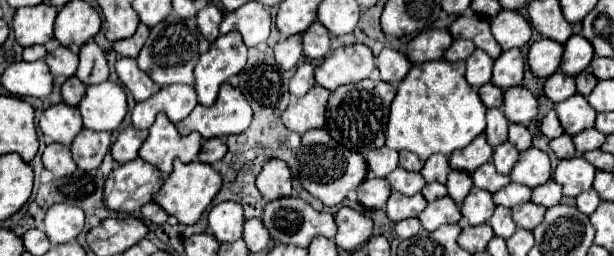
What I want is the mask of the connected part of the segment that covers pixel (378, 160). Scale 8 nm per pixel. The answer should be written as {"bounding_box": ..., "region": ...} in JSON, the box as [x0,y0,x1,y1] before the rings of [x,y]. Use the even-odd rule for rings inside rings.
{"bounding_box":[366,147,398,177],"region":[[[388,147],[374,149],[368,153],[366,163],[368,163],[368,169],[374,177],[386,177],[398,167],[398,151],[388,149]]]}

